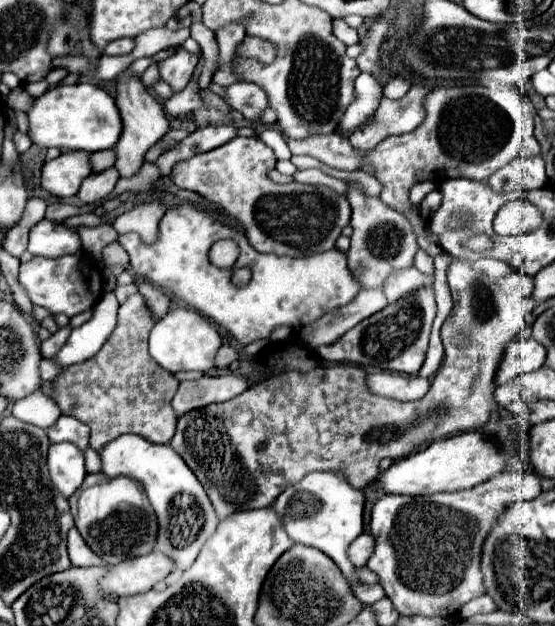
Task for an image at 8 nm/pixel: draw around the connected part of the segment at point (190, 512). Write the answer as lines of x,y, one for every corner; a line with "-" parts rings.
121,435
107,443
107,449
99,453
103,463
103,473
111,479
125,475
137,483
147,493
147,499
157,517
157,539
153,545
155,553
163,553
175,565
175,569
185,571
197,559
203,543
217,529
217,515
207,499
207,493
197,483
193,471
183,463
181,455
169,445
155,445
139,435

